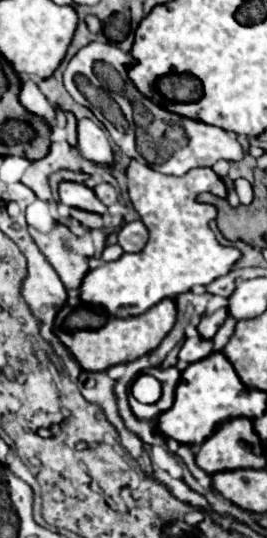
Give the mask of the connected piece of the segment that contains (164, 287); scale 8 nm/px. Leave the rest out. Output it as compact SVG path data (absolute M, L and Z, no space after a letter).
M131 160L129 168L127 168L127 178L129 178L131 202L133 202L135 210L139 212L143 224L149 228L149 242L137 254L123 254L119 260L113 260L95 270L89 270L83 276L81 286L79 286L81 302L103 308L113 318L129 318L129 316L143 314L145 310L149 310L163 298L175 298L183 292L189 292L193 286L207 286L215 278L225 276L241 256L239 250L221 246L215 240L215 234L209 228L210 221L217 216L215 206L199 204L195 200L199 192L227 192L225 184L211 168L195 168L183 176L167 176L167 174L151 170L149 166L143 166L141 162Z

